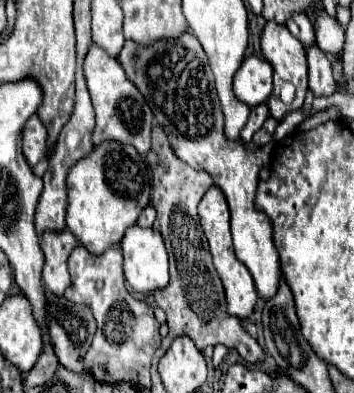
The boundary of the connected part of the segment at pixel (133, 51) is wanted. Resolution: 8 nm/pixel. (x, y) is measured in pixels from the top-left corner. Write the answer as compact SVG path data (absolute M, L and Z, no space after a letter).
M185 32L179 38L157 40L151 46L127 40L117 60L125 68L129 80L133 80L137 90L145 96L157 124L165 130L173 152L191 168L209 172L215 186L219 186L225 194L231 208L235 254L249 268L257 292L263 298L273 296L281 278L281 266L273 244L271 220L265 216L265 212L257 210L255 194L259 184L259 168L263 166L263 161L270 161L272 150L278 143L271 141L256 152L249 152L245 144L229 144L225 140L213 74L199 40L191 32Z

